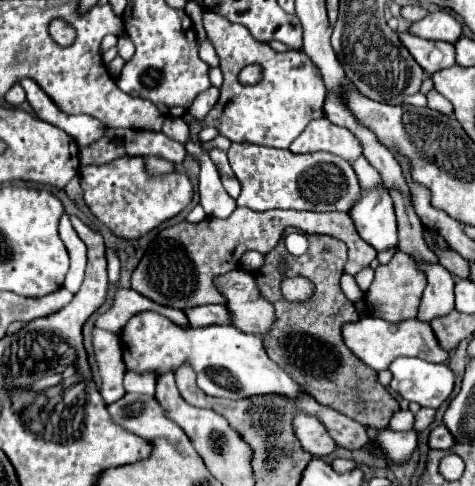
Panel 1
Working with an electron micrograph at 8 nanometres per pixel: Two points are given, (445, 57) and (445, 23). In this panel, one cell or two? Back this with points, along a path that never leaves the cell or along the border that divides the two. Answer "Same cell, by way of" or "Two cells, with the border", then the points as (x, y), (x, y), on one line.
Two cells, with the border (410, 33), (415, 34), (415, 36), (420, 36), (425, 40), (450, 42), (451, 44), (455, 45)

